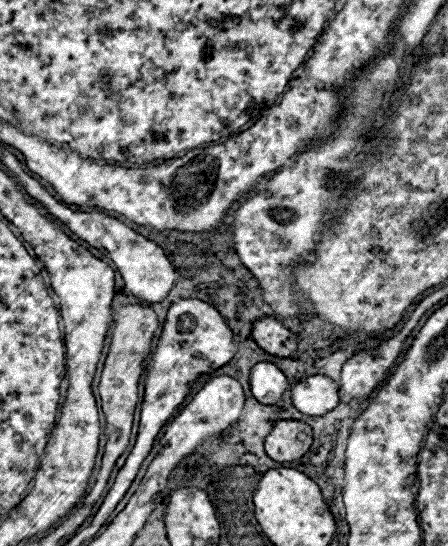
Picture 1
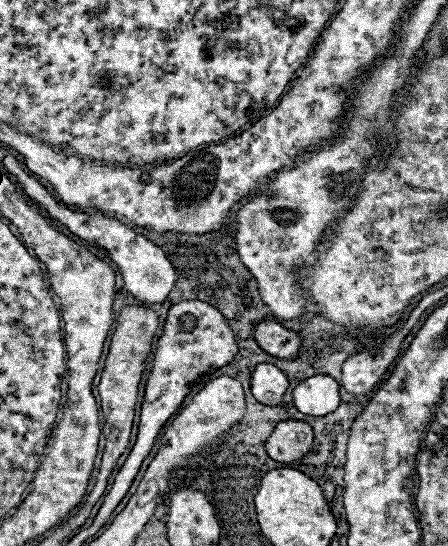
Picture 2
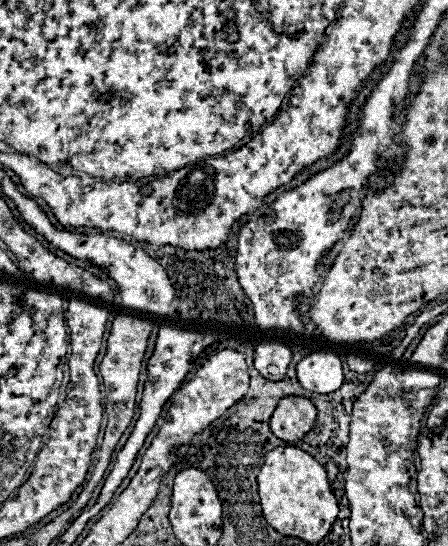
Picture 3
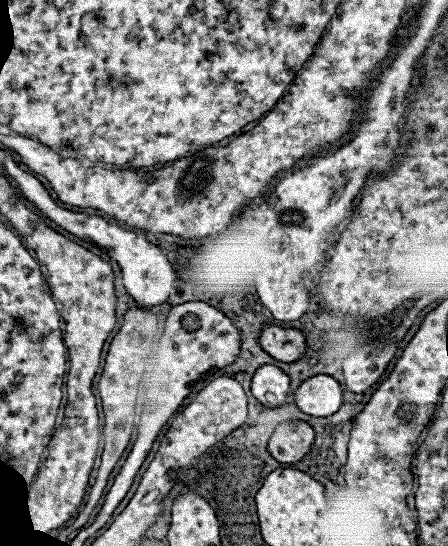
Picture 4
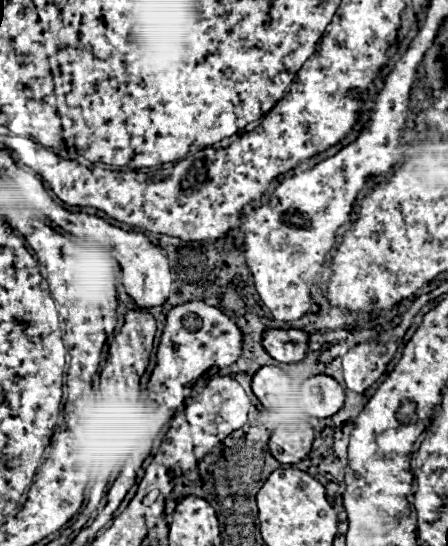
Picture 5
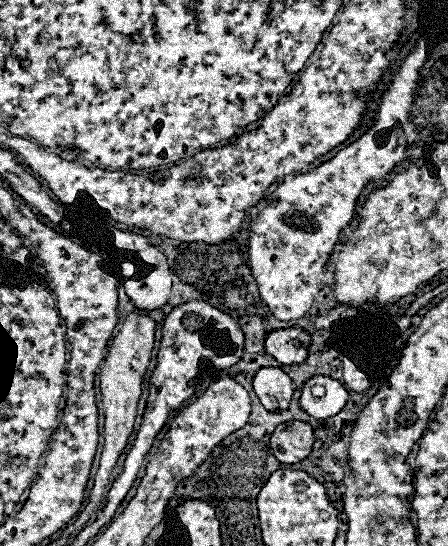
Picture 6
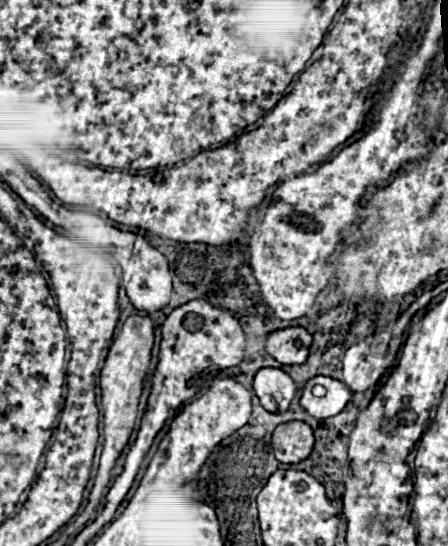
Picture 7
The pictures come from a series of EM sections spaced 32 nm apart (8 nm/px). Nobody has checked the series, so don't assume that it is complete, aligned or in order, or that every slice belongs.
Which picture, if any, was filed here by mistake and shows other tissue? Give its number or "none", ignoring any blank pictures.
none

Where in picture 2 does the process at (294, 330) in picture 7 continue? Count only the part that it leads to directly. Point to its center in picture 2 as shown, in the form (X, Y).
(279, 342)

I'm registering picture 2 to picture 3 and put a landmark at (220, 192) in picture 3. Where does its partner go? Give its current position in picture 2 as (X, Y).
(221, 178)

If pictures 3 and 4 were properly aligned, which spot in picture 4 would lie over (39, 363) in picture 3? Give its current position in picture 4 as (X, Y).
(37, 381)

